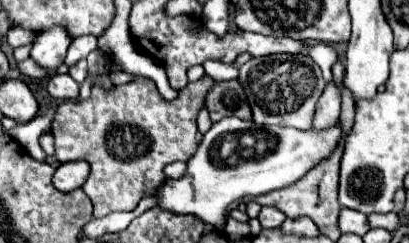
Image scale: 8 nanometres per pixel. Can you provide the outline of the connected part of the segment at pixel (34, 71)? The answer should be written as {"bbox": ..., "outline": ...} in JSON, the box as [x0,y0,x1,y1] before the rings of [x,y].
{"bbox":[19,59,47,79],"outline":[[[33,59],[21,61],[21,63],[19,63],[19,71],[21,71],[23,75],[27,75],[27,77],[37,77],[37,79],[45,79],[45,77],[47,77],[47,73],[45,73]]]}

